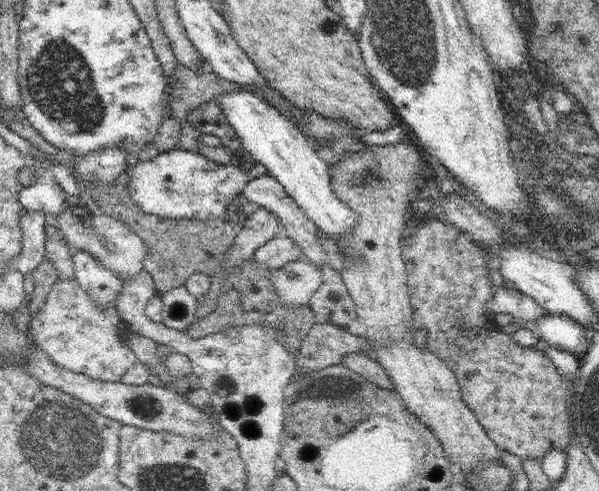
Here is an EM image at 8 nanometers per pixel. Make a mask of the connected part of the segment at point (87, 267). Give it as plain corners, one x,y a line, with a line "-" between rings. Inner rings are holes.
78,249
73,254
73,261
74,278
82,285
82,289
86,289
100,305
112,303
115,306
117,294
124,281
112,269
106,269
104,263
100,263
88,251

